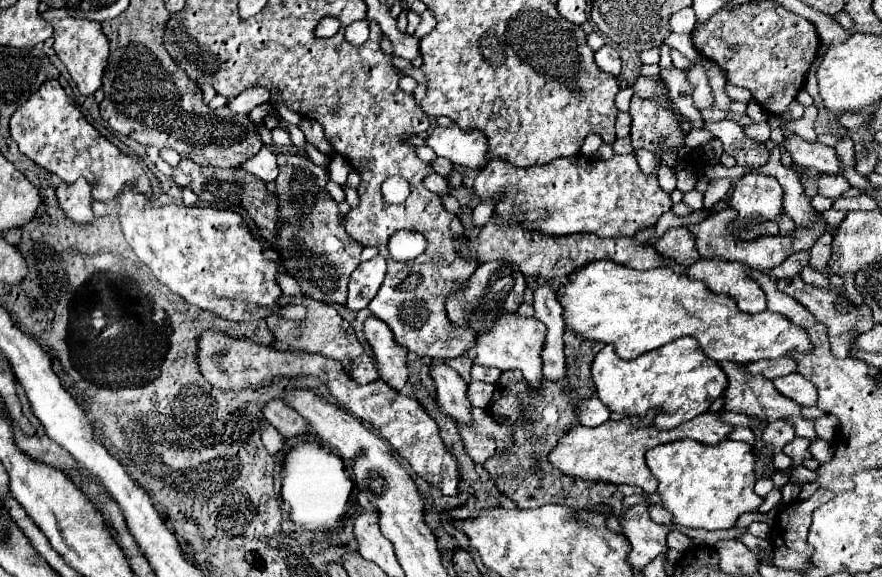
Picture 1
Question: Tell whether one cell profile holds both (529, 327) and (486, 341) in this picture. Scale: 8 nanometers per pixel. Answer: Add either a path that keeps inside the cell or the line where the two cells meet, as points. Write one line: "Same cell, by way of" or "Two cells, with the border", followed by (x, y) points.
Same cell, by way of (505, 338)

